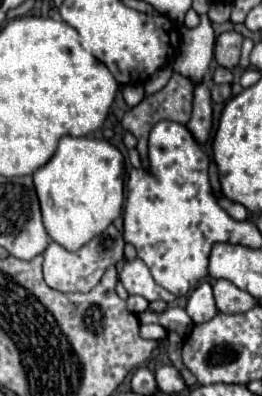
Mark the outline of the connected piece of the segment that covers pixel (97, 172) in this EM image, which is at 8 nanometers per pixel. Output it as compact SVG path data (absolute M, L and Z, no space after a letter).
M62 137L54 157L32 175L48 235L68 251L76 251L92 237L100 235L122 213L122 203L124 203L122 173L124 173L124 157L110 141L104 138Z

